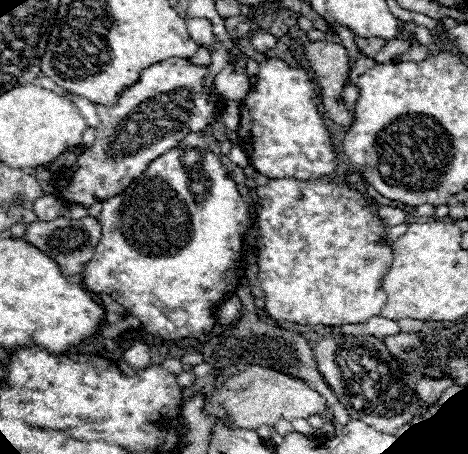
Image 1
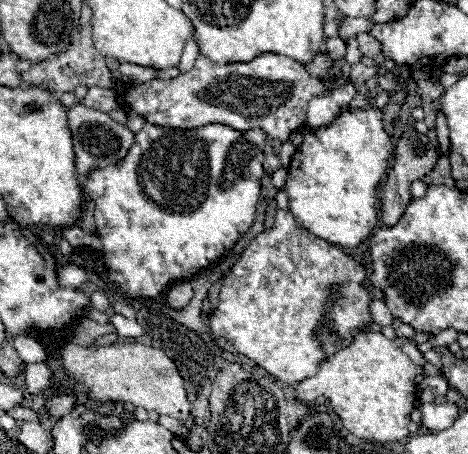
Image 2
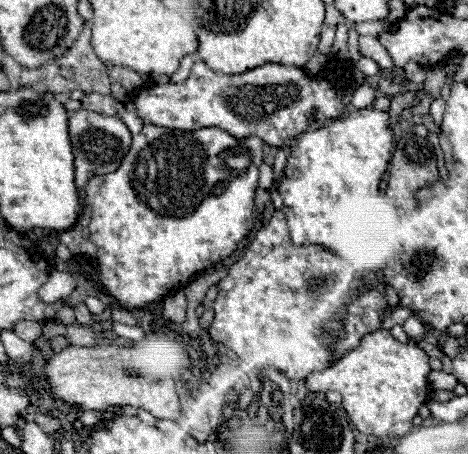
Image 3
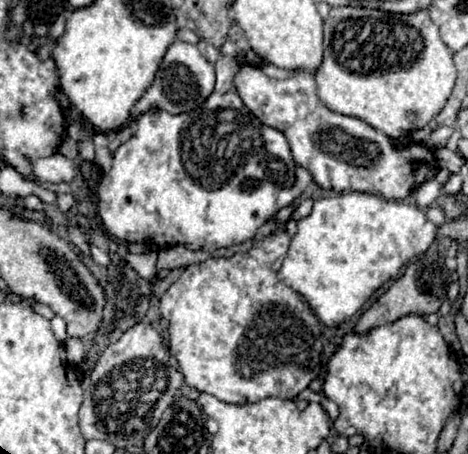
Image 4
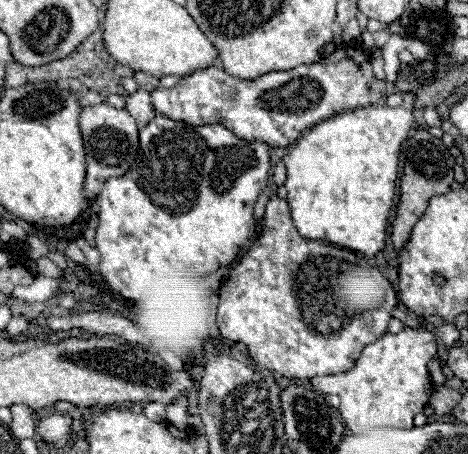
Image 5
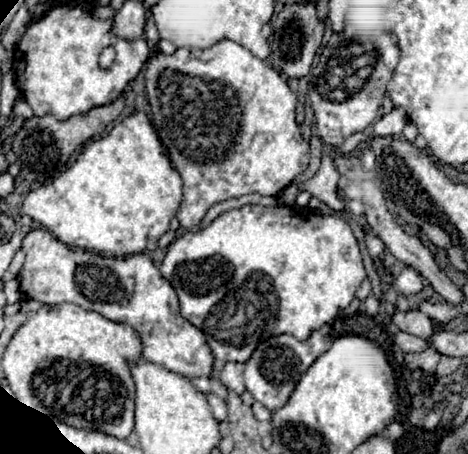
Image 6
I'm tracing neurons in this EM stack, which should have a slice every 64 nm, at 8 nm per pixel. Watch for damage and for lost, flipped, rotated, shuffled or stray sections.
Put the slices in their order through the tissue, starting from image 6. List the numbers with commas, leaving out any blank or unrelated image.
6, 5, 4, 3, 2, 1

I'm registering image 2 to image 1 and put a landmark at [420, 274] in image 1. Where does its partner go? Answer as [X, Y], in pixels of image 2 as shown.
[354, 377]

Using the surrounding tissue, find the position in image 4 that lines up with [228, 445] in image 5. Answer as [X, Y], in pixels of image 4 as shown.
[101, 400]

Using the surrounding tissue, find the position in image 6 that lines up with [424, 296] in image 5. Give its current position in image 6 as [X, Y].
[130, 54]

